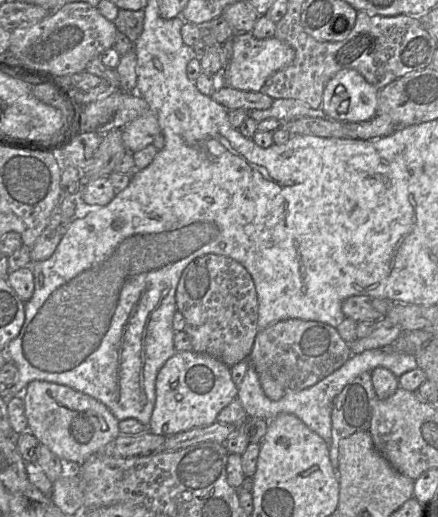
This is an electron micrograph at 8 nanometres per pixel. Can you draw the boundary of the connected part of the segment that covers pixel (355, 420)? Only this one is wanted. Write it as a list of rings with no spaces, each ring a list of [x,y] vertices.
[[[364,372],[348,383],[333,401],[329,458],[338,481],[340,442],[355,432],[369,430],[377,400],[370,372]]]

